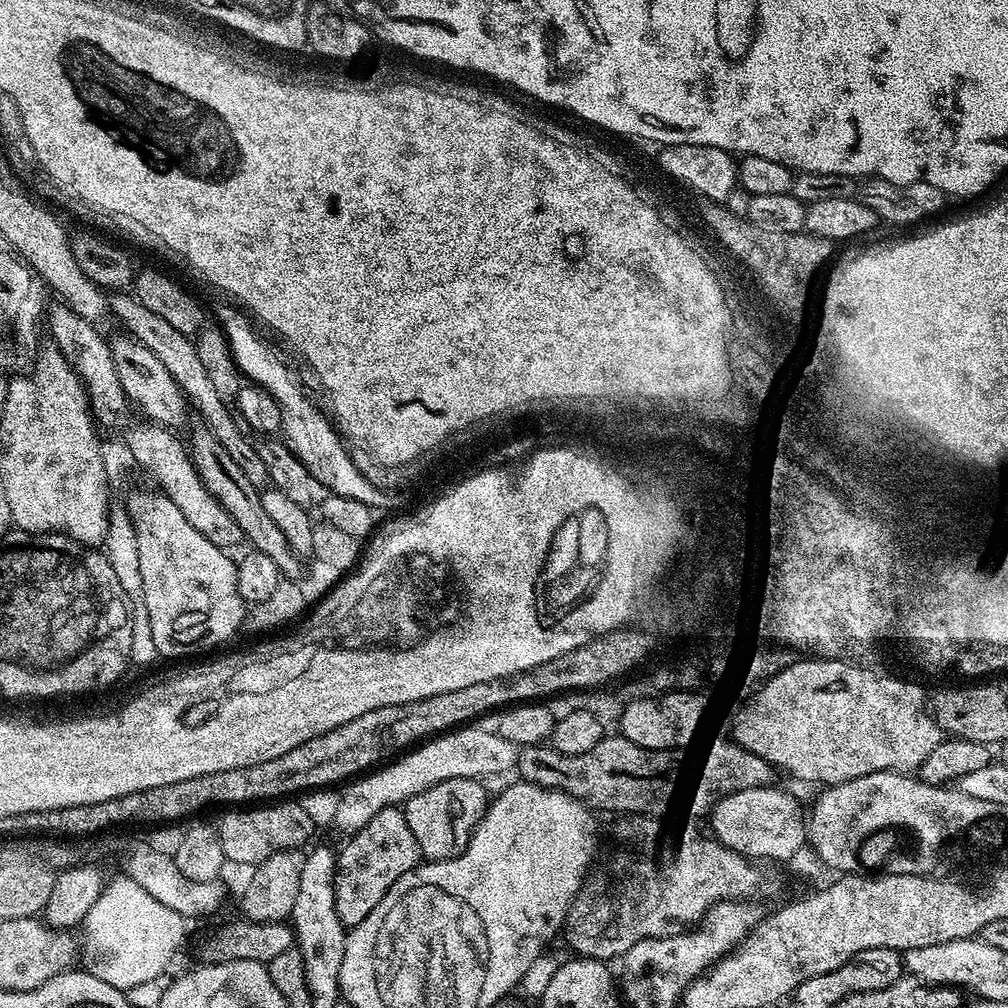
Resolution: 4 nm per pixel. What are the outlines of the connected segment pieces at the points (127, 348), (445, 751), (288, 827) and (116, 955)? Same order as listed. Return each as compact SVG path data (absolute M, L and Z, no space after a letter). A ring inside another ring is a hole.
M121 334L110 347L114 358L114 370L118 370L118 382L122 382L122 390L132 404L136 403L145 412L147 419L164 428L180 430L188 420L189 401L178 382L171 377L162 362L158 360L153 350L147 349L142 342L128 334Z
M463 725L440 733L439 736L423 741L396 759L347 783L340 790L342 792L332 816L335 826L342 835L349 836L366 826L378 811L399 807L415 794L428 790L438 782L460 777L479 779L511 771L515 767L518 746L493 729L486 730L480 726Z
M284 798L279 802L264 802L259 806L240 806L235 810L228 810L224 817L221 818L220 824L218 823L218 835L220 841L222 842L222 854L224 855L225 861L231 862L232 860L236 864L249 864L249 866L255 866L263 862L266 858L270 858L270 854L278 854L282 850L290 850L291 848L303 849L305 847L304 843L312 836L312 816L303 808L300 804L295 804L295 799Z
M128 875L109 879L102 894L86 914L82 925L86 948L82 950L82 968L110 986L127 990L169 971L172 959L184 940L186 920L174 910L162 906L153 895L138 886Z

